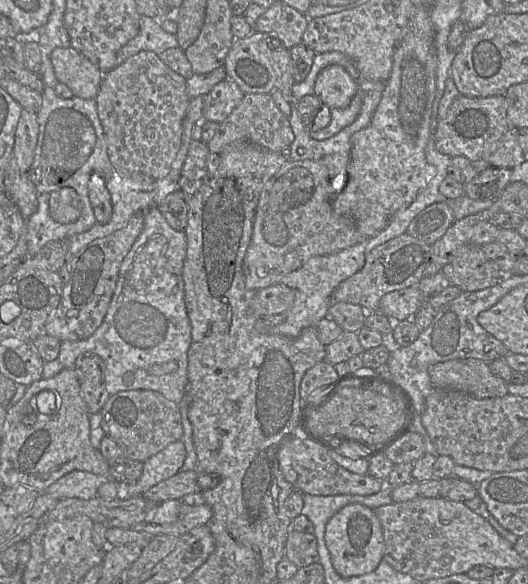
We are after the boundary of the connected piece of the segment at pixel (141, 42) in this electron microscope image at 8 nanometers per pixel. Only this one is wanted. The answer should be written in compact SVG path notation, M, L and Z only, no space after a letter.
M141 16L139 33L118 51L116 67L140 51L152 51L159 55L167 49L176 47L179 47L176 35L165 32L160 26L159 19Z

